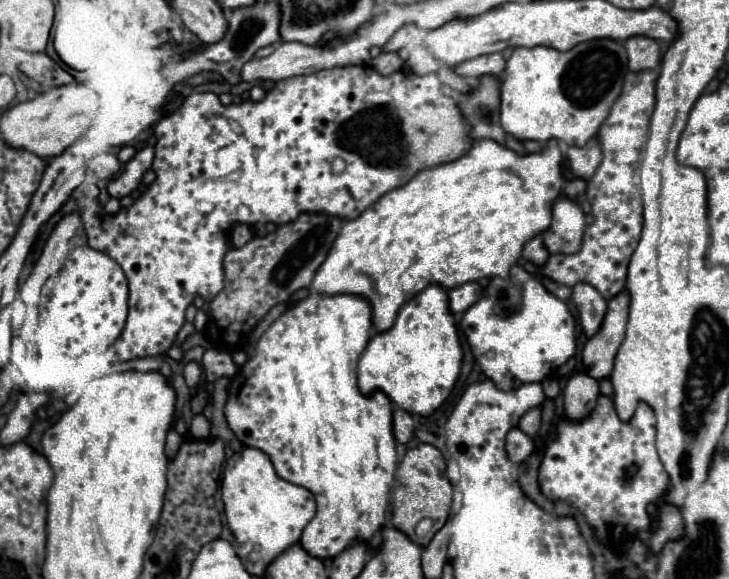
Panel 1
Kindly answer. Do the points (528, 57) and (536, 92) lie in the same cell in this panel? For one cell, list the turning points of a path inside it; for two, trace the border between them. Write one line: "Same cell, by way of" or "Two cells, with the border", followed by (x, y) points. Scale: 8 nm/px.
Same cell, by way of (545, 76)

